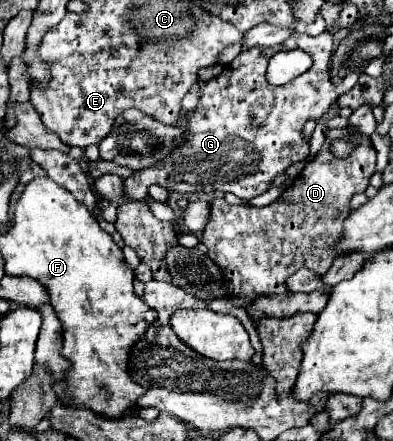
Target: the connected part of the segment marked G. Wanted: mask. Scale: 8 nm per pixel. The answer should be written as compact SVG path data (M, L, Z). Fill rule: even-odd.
M294 32L284 44L278 46L248 48L238 54L222 74L200 86L200 100L194 112L188 114L184 142L174 154L168 154L168 162L136 170L124 180L124 194L130 200L148 200L148 188L152 184L164 186L174 192L232 192L242 200L252 200L264 194L274 176L282 174L290 164L308 158L308 140L304 136L304 124L312 116L322 116L336 102L338 92L330 80L328 70L308 70L284 86L272 86L266 80L268 60L282 50L300 48L308 52L316 66L328 68L334 50L332 36L322 32L318 36Z

